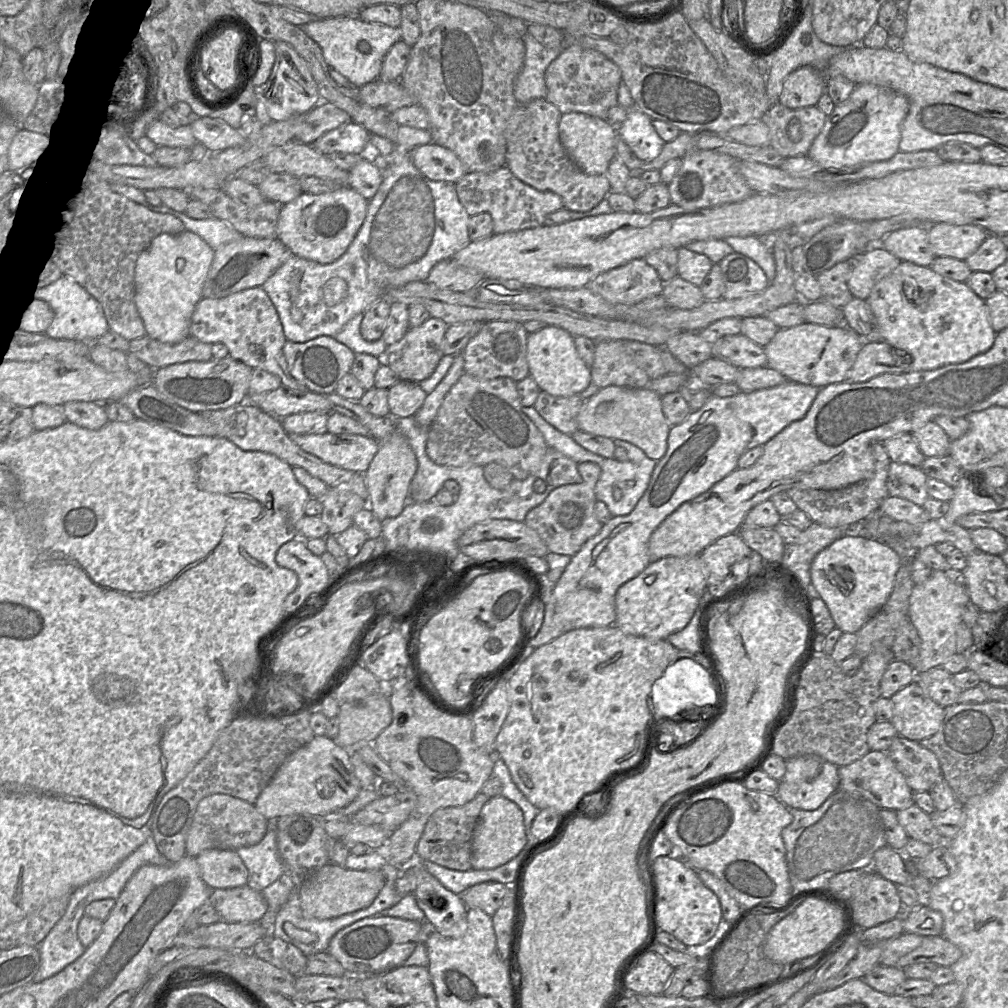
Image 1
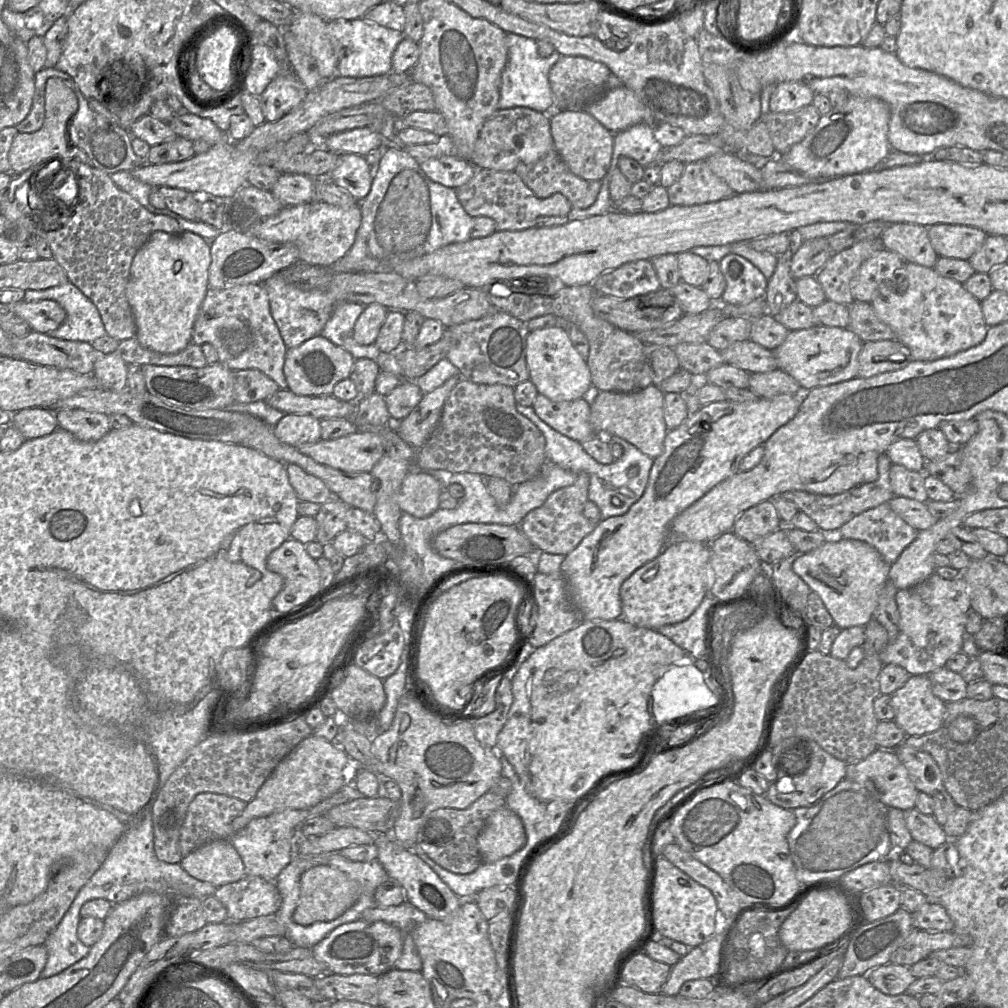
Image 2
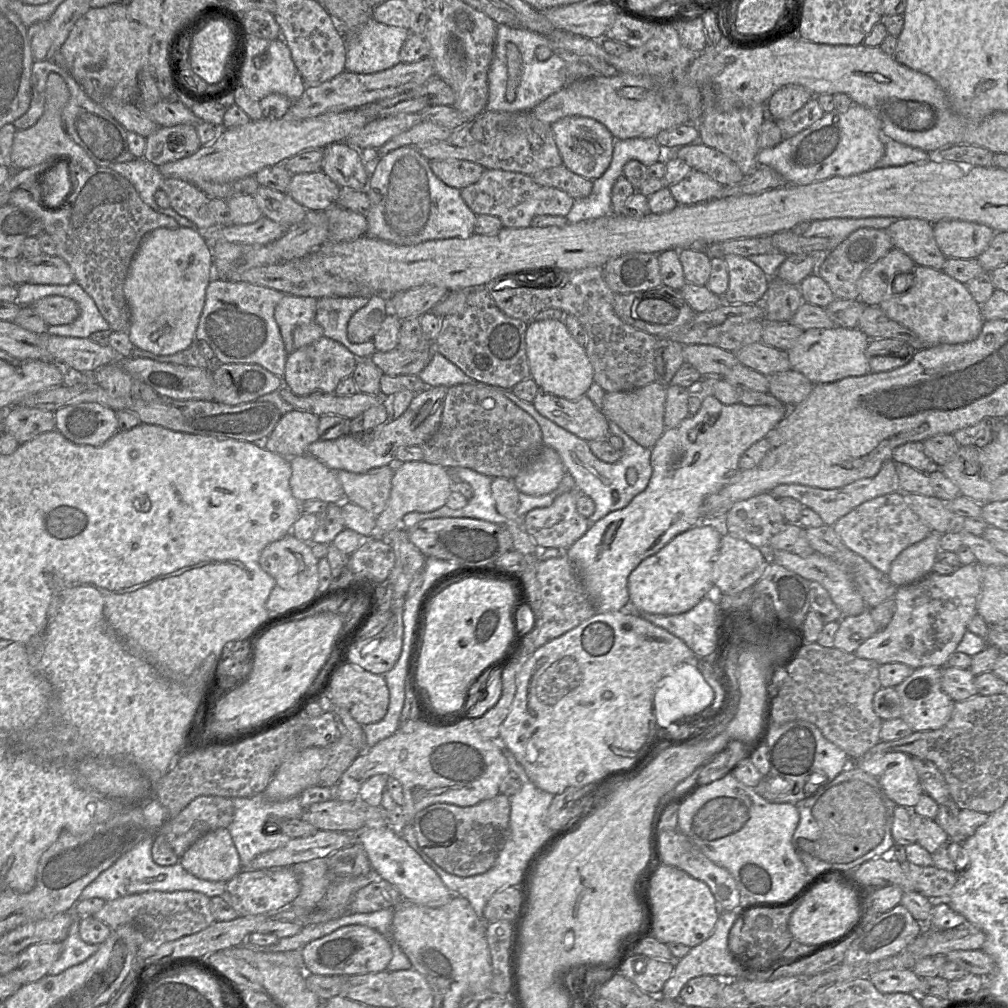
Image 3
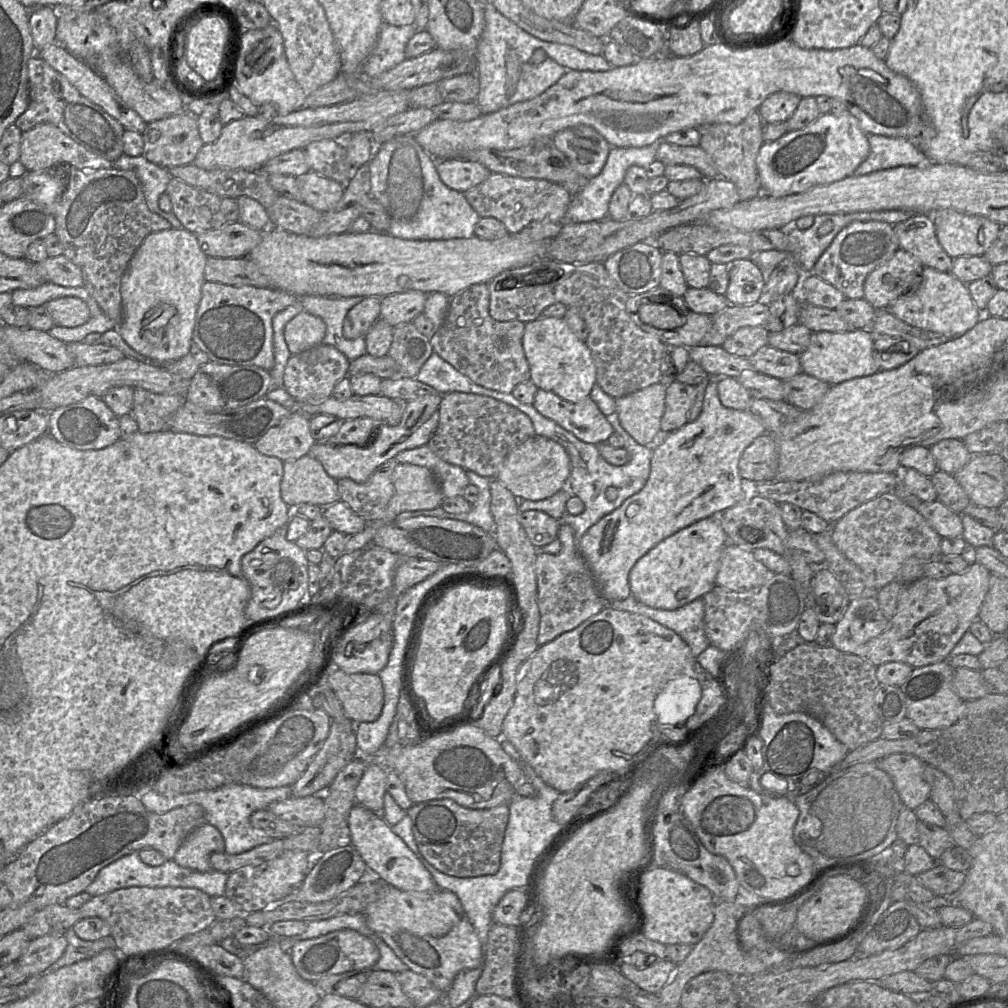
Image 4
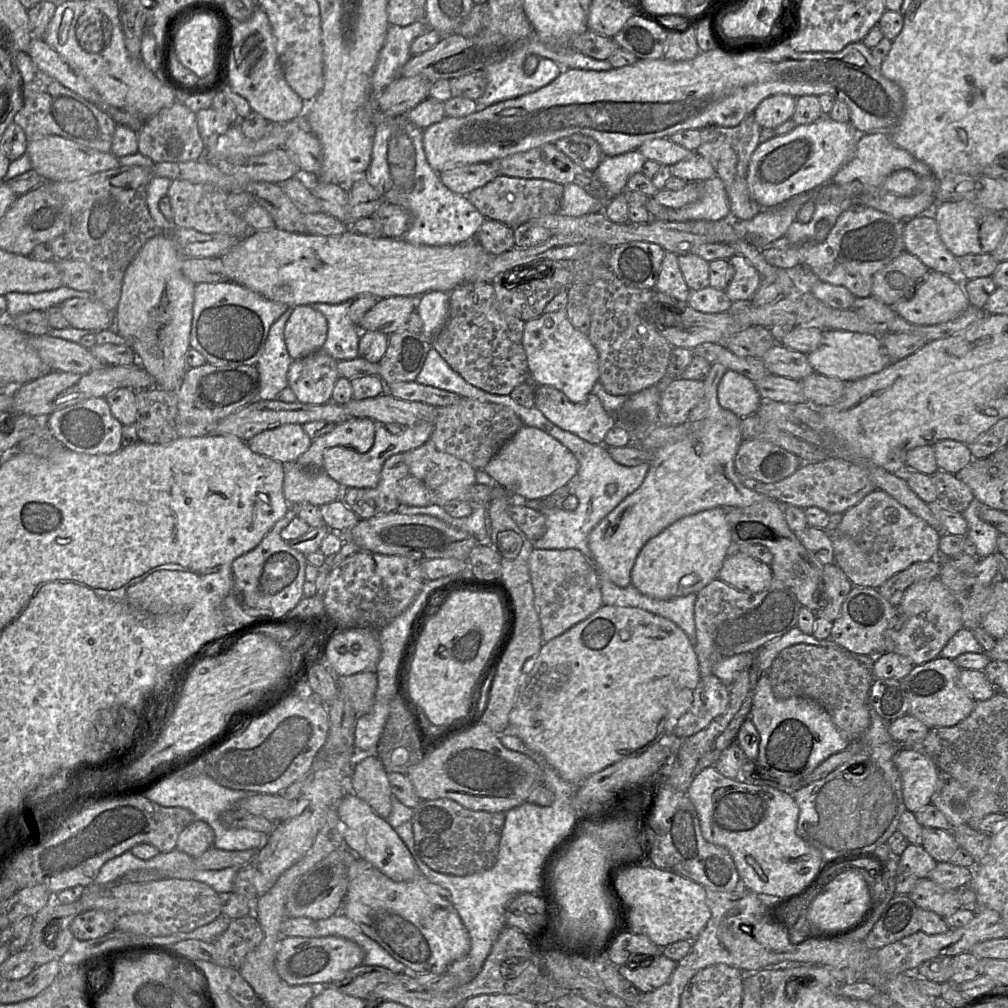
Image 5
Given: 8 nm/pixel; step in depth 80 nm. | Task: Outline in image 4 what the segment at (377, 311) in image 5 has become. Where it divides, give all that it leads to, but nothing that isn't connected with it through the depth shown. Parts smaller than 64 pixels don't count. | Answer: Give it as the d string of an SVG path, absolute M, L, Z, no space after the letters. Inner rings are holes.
M409 291L381 298L379 320L393 328L412 322L423 313L427 295L421 291Z

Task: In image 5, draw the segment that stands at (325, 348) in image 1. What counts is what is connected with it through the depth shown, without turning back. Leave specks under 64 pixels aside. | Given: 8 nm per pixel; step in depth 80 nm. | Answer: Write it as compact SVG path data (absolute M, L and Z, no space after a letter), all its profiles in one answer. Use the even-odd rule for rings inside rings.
M323 350L293 360L287 372L287 381L297 401L313 405L331 401L334 385L340 377L337 363Z

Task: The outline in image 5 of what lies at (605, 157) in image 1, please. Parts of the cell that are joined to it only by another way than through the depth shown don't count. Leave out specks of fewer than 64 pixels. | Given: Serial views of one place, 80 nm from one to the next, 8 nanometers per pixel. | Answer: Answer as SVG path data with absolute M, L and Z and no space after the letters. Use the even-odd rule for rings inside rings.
M583 134L560 138L554 144L575 164L590 171L595 171L604 157L597 141Z

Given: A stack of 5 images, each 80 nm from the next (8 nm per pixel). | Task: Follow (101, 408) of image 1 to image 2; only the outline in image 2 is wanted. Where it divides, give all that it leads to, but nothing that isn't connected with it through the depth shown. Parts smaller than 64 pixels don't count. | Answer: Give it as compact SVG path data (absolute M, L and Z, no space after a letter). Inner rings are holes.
M81 408L57 410L57 419L59 428L86 442L98 441L112 429L108 415Z

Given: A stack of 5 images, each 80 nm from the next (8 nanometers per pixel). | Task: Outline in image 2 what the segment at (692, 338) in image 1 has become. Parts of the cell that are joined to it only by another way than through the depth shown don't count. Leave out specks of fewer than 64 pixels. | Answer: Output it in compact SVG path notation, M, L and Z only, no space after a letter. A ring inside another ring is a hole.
M707 342L682 343L674 347L680 368L689 371L697 380L704 378L708 371L724 364L720 351Z

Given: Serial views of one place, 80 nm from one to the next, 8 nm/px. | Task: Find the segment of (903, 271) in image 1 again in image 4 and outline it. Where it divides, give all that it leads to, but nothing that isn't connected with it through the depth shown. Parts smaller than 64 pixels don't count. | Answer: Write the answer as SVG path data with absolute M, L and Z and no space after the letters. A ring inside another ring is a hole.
M924 267L921 282L911 294L901 295L889 307L889 311L906 324L954 339L964 335L981 319L983 313L975 305L967 289L950 272Z

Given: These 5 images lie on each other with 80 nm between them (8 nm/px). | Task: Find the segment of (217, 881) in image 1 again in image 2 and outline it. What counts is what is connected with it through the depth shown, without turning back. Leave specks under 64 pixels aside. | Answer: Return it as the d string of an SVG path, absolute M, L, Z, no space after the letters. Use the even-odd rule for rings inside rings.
M215 840L182 858L182 868L192 877L216 887L246 876L244 863L231 840Z

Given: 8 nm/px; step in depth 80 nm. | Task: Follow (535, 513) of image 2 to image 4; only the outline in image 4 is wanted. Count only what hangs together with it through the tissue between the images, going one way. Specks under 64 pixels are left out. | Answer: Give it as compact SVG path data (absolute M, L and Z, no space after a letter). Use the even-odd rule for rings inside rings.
M542 511L519 512L519 521L535 547L548 545L558 537L559 520Z

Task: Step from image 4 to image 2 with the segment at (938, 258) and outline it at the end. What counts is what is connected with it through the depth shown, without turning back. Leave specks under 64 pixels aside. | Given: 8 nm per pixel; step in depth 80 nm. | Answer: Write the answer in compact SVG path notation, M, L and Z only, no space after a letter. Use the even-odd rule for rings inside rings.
M915 223L888 224L880 237L882 248L899 254L905 262L933 268L939 258L933 249L928 235L928 228Z

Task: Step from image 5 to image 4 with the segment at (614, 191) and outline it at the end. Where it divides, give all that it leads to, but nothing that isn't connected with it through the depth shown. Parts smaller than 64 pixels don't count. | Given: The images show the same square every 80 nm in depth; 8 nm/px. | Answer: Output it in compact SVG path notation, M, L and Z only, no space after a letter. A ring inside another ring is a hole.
M655 146L611 147L602 171L589 179L583 188L573 194L569 208L564 216L565 222L598 221L608 217L609 201L618 186L624 183L626 170L637 165L644 169L656 160Z

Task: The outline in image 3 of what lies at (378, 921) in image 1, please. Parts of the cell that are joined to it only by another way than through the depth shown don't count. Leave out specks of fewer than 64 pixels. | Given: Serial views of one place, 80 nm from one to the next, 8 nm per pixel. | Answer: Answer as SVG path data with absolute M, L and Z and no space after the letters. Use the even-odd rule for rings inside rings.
M365 925L340 927L302 948L305 971L319 975L358 975L381 972L392 959L392 939Z

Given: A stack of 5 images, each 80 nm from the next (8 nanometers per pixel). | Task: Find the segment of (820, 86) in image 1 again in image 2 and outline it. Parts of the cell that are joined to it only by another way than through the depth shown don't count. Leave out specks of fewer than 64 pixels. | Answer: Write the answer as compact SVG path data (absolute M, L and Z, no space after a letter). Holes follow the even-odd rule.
M790 81L776 84L770 98L772 112L792 112L813 102L815 92L801 82Z

